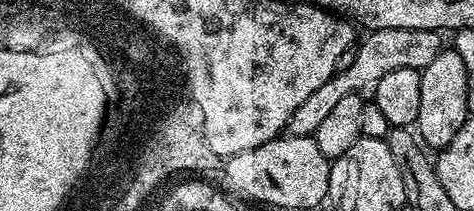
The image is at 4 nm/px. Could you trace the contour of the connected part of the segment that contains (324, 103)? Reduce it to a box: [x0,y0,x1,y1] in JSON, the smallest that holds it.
[286,28,445,138]

